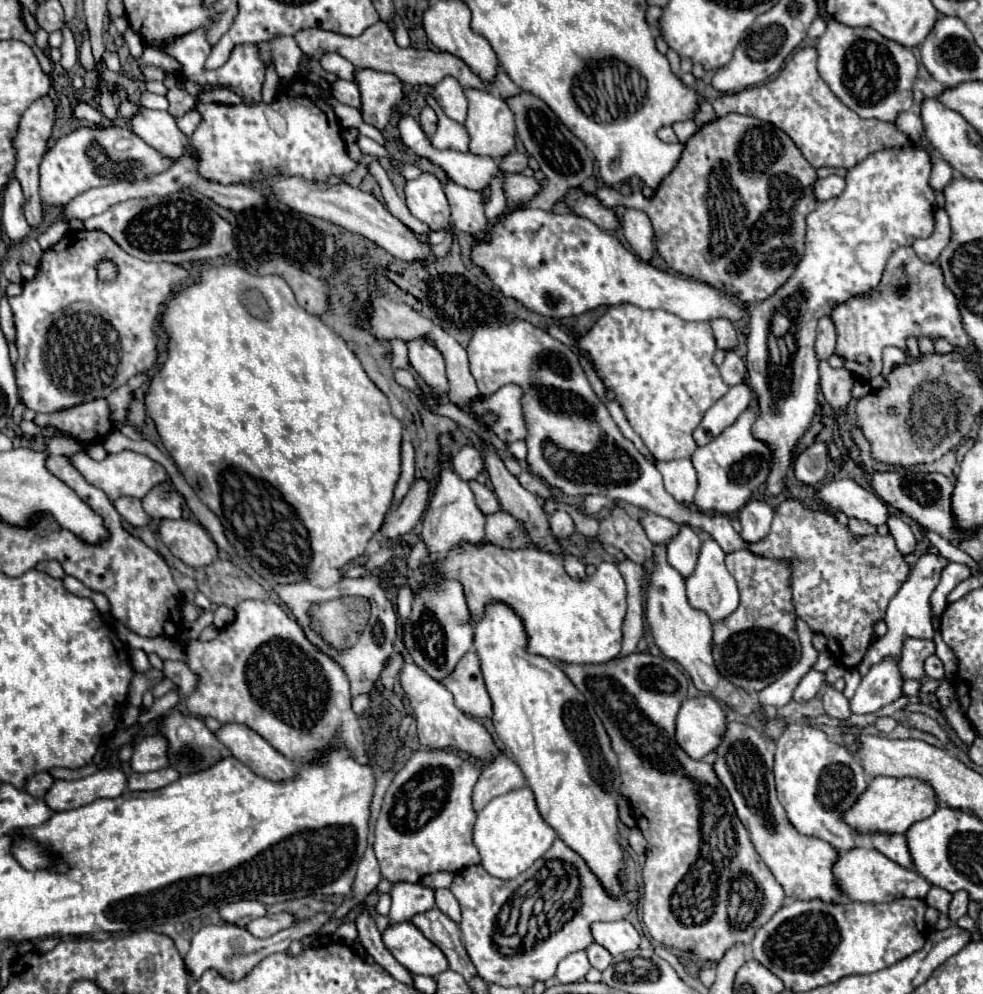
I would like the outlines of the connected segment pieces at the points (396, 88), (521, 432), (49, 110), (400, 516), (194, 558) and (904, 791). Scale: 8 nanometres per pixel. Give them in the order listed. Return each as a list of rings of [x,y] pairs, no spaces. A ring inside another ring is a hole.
[[[372,69],[356,71],[356,85],[362,93],[362,119],[376,129],[384,129],[388,125],[394,105],[408,103],[404,83],[392,73]]]
[[[506,385],[500,391],[496,391],[490,397],[482,397],[472,403],[472,411],[482,415],[486,411],[494,411],[498,415],[498,423],[492,427],[492,431],[500,437],[504,443],[512,443],[526,437],[526,425],[522,417],[522,405],[520,405],[522,389],[518,385]]]
[[[44,96],[32,103],[30,107],[23,113],[18,127],[18,135],[14,139],[16,143],[16,149],[18,149],[18,163],[16,163],[16,179],[20,181],[20,187],[24,191],[24,199],[26,199],[26,207],[24,207],[24,213],[26,213],[26,221],[30,227],[40,227],[42,221],[44,221],[44,209],[42,209],[42,201],[40,201],[40,195],[38,195],[38,165],[40,165],[40,159],[46,151],[46,143],[52,135],[53,122],[56,118],[55,105],[49,96]]]
[[[424,479],[414,481],[408,495],[400,501],[398,509],[390,509],[384,517],[384,523],[380,527],[380,533],[394,541],[402,535],[406,535],[422,517],[426,505],[428,505],[428,489],[430,485]]]
[[[164,519],[160,525],[160,537],[174,553],[190,567],[204,567],[218,559],[218,547],[210,533],[194,521]]]
[[[874,777],[868,789],[860,795],[856,805],[844,813],[844,821],[860,833],[906,833],[908,827],[916,821],[930,817],[936,811],[936,793],[934,789],[916,777]]]

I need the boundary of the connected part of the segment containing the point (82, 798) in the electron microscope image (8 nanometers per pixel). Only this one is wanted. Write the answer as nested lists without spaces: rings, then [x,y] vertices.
[[[104,769],[82,779],[54,781],[44,801],[54,811],[68,811],[88,805],[96,799],[120,797],[126,785],[126,773],[122,769]]]

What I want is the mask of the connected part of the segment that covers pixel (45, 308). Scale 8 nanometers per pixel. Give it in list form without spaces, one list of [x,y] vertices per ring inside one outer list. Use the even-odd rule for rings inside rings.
[[[70,231],[64,239],[60,239],[52,249],[48,249],[44,253],[44,257],[40,261],[40,267],[38,267],[38,273],[36,273],[36,279],[34,281],[24,281],[22,295],[8,297],[12,315],[14,315],[14,325],[16,325],[18,353],[20,353],[22,343],[24,343],[24,349],[26,349],[30,339],[40,335],[52,323],[52,319],[56,319],[56,315],[60,315],[64,309],[72,307],[72,303],[86,303],[90,307],[98,307],[98,309],[106,311],[108,319],[112,319],[112,327],[116,327],[116,335],[120,335],[120,359],[124,359],[124,363],[120,363],[120,383],[124,383],[124,379],[130,379],[136,373],[144,373],[156,361],[156,343],[158,343],[156,319],[160,317],[162,305],[174,293],[176,285],[184,283],[186,279],[188,279],[186,269],[182,269],[174,263],[152,263],[152,265],[148,265],[148,263],[128,255],[104,231]],[[102,259],[114,261],[114,265],[118,269],[118,275],[116,275],[114,281],[100,281],[98,279],[96,265]]]

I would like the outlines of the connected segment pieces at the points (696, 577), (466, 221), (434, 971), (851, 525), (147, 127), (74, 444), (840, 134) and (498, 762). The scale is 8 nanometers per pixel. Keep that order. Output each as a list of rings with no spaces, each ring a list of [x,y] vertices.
[[[714,539],[704,541],[700,547],[700,555],[698,555],[694,573],[690,577],[686,577],[686,593],[688,593],[690,605],[700,611],[706,611],[714,623],[728,617],[732,611],[736,611],[738,601],[740,601],[736,581],[724,565],[724,555],[726,553],[720,549],[720,545]]]
[[[448,181],[444,191],[452,209],[452,223],[448,229],[428,234],[428,240],[434,245],[440,244],[448,234],[451,234],[453,227],[456,227],[472,235],[476,241],[484,241],[490,235],[492,227],[486,221],[484,205],[480,201],[480,191],[460,187],[454,181]]]
[[[398,923],[384,931],[384,945],[414,975],[436,977],[448,969],[446,955],[422,935],[414,923]]]
[[[850,519],[850,521],[848,521],[848,529],[850,529],[850,533],[852,533],[854,539],[860,539],[860,537],[864,537],[864,535],[874,535],[874,533],[876,533],[876,527],[874,527],[874,525],[864,523],[864,521],[860,521],[860,519]]]
[[[142,107],[140,115],[132,119],[132,129],[140,135],[152,149],[168,159],[180,159],[184,155],[198,157],[190,139],[178,129],[176,119],[168,111],[152,111]]]
[[[54,435],[48,443],[48,451],[52,455],[74,455],[74,453],[80,453],[84,451],[84,447],[80,447],[78,441],[74,439],[66,439],[62,435]]]
[[[804,47],[792,53],[778,73],[776,79],[750,87],[732,95],[720,95],[712,101],[716,115],[724,117],[728,113],[752,115],[762,121],[768,121],[782,129],[802,151],[806,161],[812,167],[854,167],[870,153],[888,149],[888,147],[906,147],[910,139],[898,131],[894,123],[884,123],[878,119],[862,119],[852,109],[844,107],[836,95],[828,89],[828,85],[820,79],[816,71],[816,49]]]
[[[498,755],[488,767],[482,769],[482,775],[474,787],[474,811],[479,812],[482,807],[494,799],[496,795],[504,795],[512,789],[524,787],[526,779],[518,763],[508,755]]]

